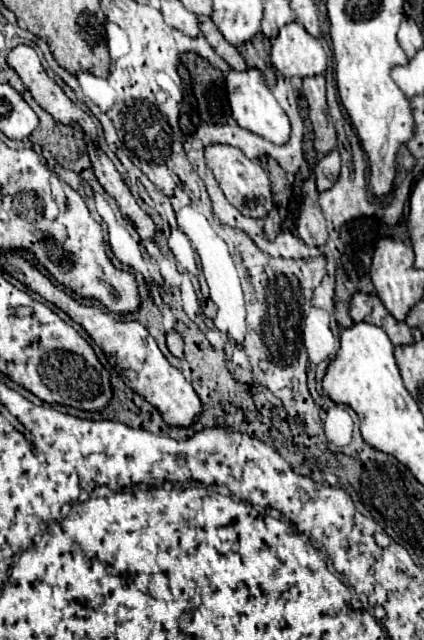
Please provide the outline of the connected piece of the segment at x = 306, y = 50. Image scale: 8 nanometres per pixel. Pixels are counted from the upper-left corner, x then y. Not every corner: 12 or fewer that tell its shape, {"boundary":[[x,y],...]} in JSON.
{"boundary":[[298,22],[272,40],[270,58],[286,78],[326,70],[322,44]]}

